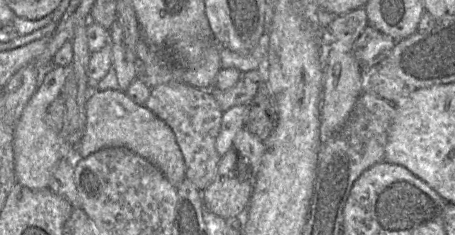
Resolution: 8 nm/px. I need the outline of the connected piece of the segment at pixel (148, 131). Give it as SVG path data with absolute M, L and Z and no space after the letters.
M94 89L86 101L86 125L76 156L87 157L103 148L124 147L156 166L176 189L186 178L183 154L172 129L146 105L133 102L121 90Z

